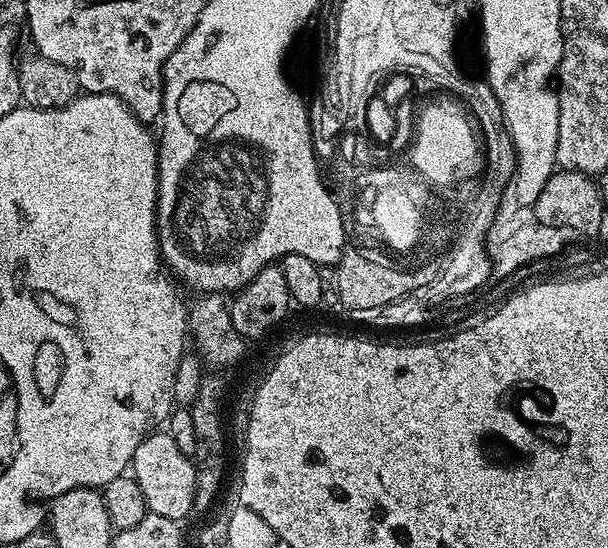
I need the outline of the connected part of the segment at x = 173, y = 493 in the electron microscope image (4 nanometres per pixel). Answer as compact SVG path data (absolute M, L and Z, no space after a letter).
M154 431L144 437L135 450L130 471L133 478L138 481L143 496L146 497L151 514L179 522L193 512L193 499L196 492L195 462L182 453L166 431L160 433Z

